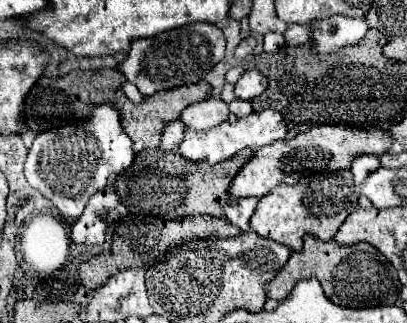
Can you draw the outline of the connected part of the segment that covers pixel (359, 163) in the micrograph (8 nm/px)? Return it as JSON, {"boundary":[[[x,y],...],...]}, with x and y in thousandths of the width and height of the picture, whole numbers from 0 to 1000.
{"boundary":[[[894,477],[894,483],[880,483],[865,508],[865,539],[870,539],[870,563],[875,570],[889,570],[899,557],[899,545],[909,545],[924,520],[934,514],[929,502],[929,483],[919,477]]]}

